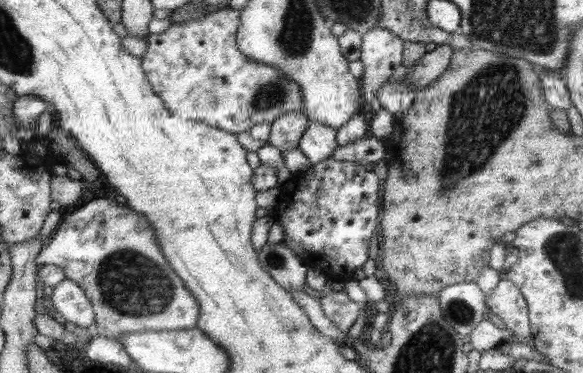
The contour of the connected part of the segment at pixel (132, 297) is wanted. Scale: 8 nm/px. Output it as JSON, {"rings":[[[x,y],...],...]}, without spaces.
{"rings":[[[97,197],[62,219],[50,243],[36,256],[36,265],[54,264],[92,299],[96,311],[93,332],[106,338],[124,337],[130,333],[177,331],[196,328],[201,319],[201,303],[186,287],[162,253],[152,224],[141,213],[112,198]]]}

